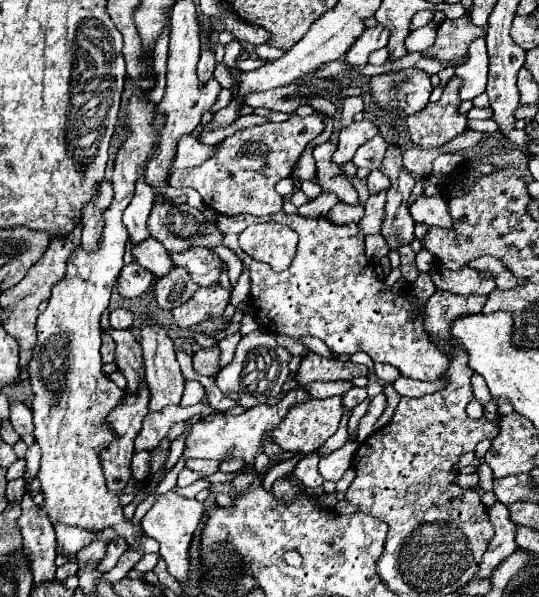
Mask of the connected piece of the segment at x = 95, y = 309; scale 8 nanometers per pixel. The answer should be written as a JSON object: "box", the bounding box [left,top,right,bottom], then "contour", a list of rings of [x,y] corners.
{"box":[29,91,161,553],"contour":[[[135,91],[135,95],[129,101],[127,107],[127,139],[123,141],[123,145],[119,147],[117,159],[115,159],[115,169],[113,169],[113,203],[111,207],[103,213],[105,219],[105,229],[101,235],[101,247],[95,253],[87,253],[85,249],[75,249],[69,257],[67,263],[67,275],[61,279],[61,283],[57,283],[57,287],[53,287],[53,295],[49,299],[47,309],[39,315],[37,319],[37,345],[33,349],[33,359],[29,363],[29,371],[31,371],[31,387],[35,393],[35,401],[33,401],[33,423],[35,423],[35,441],[41,445],[41,467],[39,467],[39,481],[41,481],[41,489],[45,495],[45,503],[43,503],[43,511],[53,519],[53,523],[63,521],[67,525],[75,525],[75,527],[83,527],[83,529],[97,529],[103,531],[107,527],[115,529],[117,535],[125,537],[129,547],[141,549],[143,553],[157,553],[159,551],[159,543],[155,543],[155,539],[149,539],[147,535],[139,535],[139,527],[135,527],[131,521],[125,521],[123,517],[123,509],[119,505],[119,495],[113,495],[113,491],[109,491],[105,487],[103,481],[103,471],[101,471],[101,461],[99,461],[99,447],[109,445],[113,439],[113,431],[109,431],[105,417],[109,415],[109,411],[121,403],[123,399],[123,389],[119,389],[107,375],[101,373],[101,313],[107,309],[109,305],[109,297],[111,297],[111,287],[115,283],[115,279],[121,273],[123,267],[123,253],[125,253],[125,243],[129,239],[125,225],[121,221],[121,215],[125,211],[125,207],[129,205],[129,201],[133,199],[133,187],[139,175],[145,173],[145,163],[151,157],[157,139],[161,137],[161,115],[155,113],[155,105],[149,101],[149,93],[143,91]]]}

